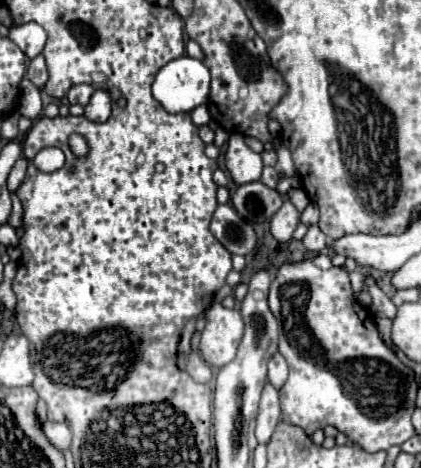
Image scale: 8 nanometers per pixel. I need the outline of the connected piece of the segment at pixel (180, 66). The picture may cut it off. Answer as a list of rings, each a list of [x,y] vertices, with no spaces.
[[[180,56],[164,64],[158,70],[156,80],[152,82],[152,96],[172,114],[192,112],[196,106],[206,104],[208,92],[210,92],[210,70],[204,66],[204,62],[190,56]]]

